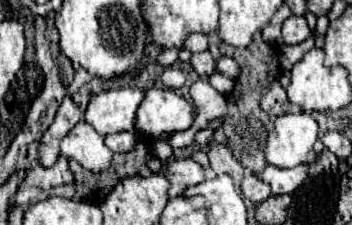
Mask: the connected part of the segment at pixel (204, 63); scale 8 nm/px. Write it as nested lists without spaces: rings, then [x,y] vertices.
[[[202,52],[202,54],[192,54],[192,60],[190,60],[192,68],[196,70],[196,74],[200,78],[206,78],[206,76],[212,76],[216,72],[216,62],[212,60],[210,52]]]

